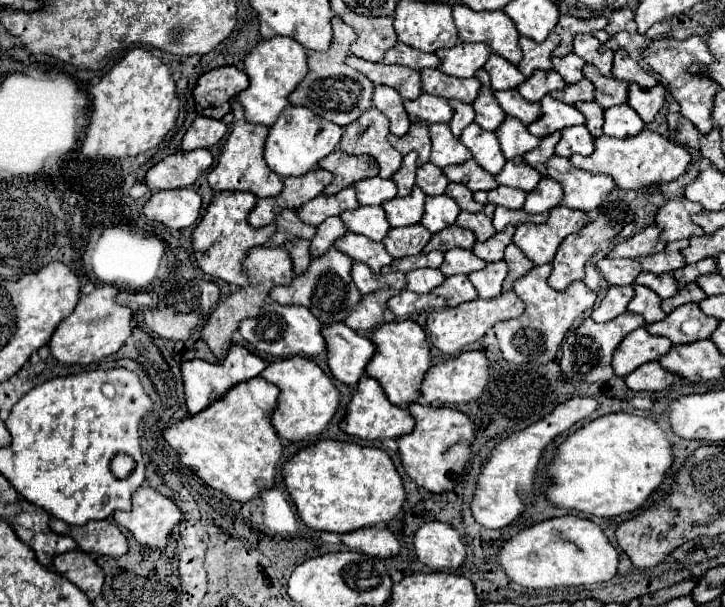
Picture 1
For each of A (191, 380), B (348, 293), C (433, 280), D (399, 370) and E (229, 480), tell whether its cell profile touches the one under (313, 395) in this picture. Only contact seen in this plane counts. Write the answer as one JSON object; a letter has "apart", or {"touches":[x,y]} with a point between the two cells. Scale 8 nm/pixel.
{"A":{"touches":[264,368]},"B":"apart","C":"apart","D":"apart","E":{"touches":[276,404]}}

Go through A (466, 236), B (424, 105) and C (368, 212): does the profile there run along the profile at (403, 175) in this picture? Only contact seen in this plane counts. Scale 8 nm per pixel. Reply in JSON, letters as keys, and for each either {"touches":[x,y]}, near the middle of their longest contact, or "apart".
{"A":"apart","B":"apart","C":"apart"}

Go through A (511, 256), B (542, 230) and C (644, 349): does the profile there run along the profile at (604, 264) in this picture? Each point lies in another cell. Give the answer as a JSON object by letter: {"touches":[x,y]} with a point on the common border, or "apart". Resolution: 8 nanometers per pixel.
{"A":"apart","B":"apart","C":"apart"}

